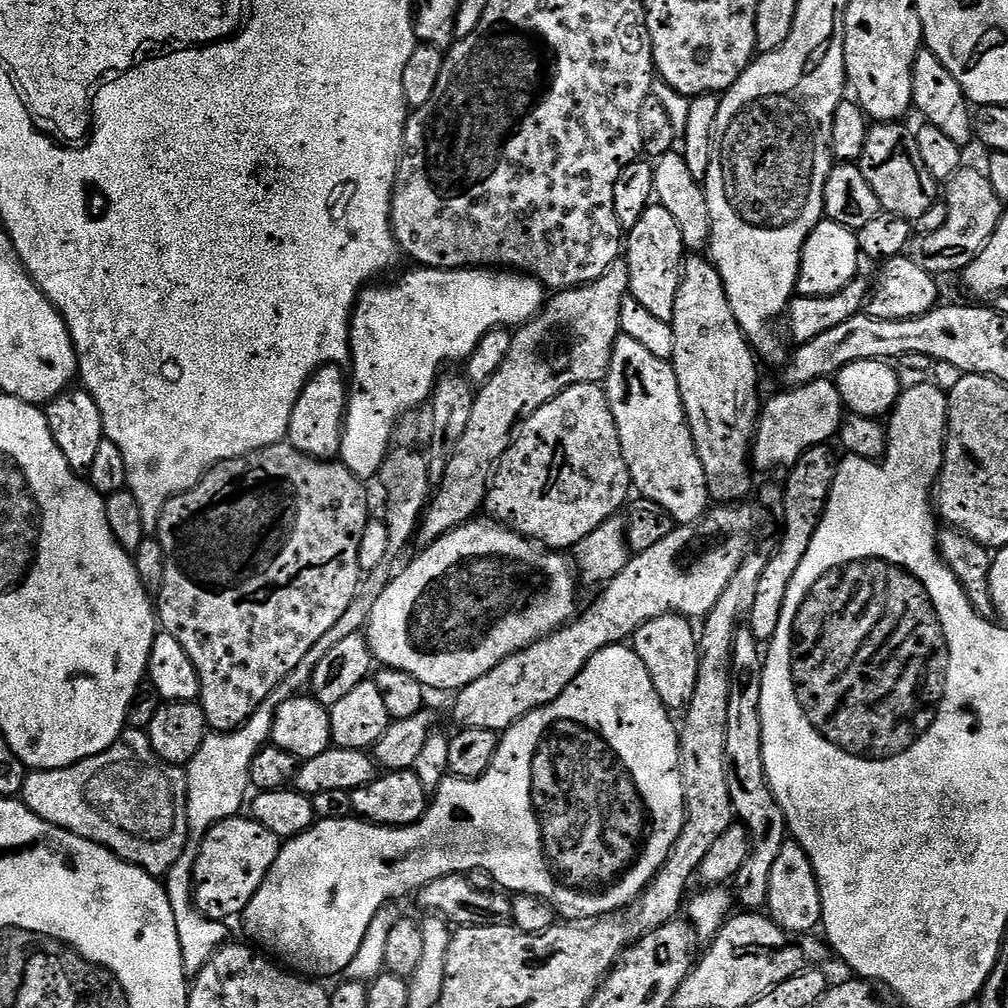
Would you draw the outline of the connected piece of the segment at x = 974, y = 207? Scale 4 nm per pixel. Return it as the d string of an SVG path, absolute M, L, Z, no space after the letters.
M961 167L960 171L952 175L947 181L948 217L946 226L934 234L923 237L919 242L920 253L915 253L914 259L933 274L940 272L963 273L976 260L976 255L990 242L990 238L996 232L1002 215L1002 202L998 194L994 192L994 186L990 186L990 178L987 171L976 168Z

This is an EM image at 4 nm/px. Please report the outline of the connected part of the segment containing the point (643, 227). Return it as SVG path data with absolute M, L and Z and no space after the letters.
M659 202L649 204L636 225L627 229L626 263L629 293L638 302L642 302L642 306L646 306L654 318L671 321L685 259L686 249L682 242L682 230L678 230L678 222L674 222L670 210L663 208Z

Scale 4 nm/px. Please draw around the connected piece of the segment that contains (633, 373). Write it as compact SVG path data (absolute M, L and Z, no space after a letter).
M622 334L612 347L612 361L602 387L614 414L614 426L618 426L618 442L622 442L622 458L626 458L632 488L640 491L637 493L643 499L658 502L677 525L701 520L710 508L708 479L684 417L682 394L671 363L654 358L634 338Z

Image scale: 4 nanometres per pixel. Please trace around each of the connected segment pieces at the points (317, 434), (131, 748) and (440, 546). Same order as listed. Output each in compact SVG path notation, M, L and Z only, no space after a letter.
M324 365L308 380L291 412L287 441L316 460L331 460L339 455L343 423L347 413L348 384L339 365Z
M128 728L120 733L120 737L113 742L105 752L97 756L86 758L82 762L72 764L68 768L38 768L29 771L24 778L24 791L22 793L24 804L33 812L38 814L46 822L58 826L62 830L70 830L70 834L78 834L78 838L86 838L95 844L101 844L109 848L118 858L122 858L128 864L137 864L144 872L157 878L163 877L178 862L178 858L184 852L190 839L188 835L188 774L183 767L175 764L165 764L157 752L152 749L152 743L147 731L138 728Z
M480 519L447 532L420 550L424 552L418 553L409 564L407 561L394 582L382 590L382 598L378 598L368 619L368 649L375 663L414 674L428 690L437 688L440 692L455 693L494 670L510 654L546 638L578 615L578 572L563 551L549 550L499 522Z

